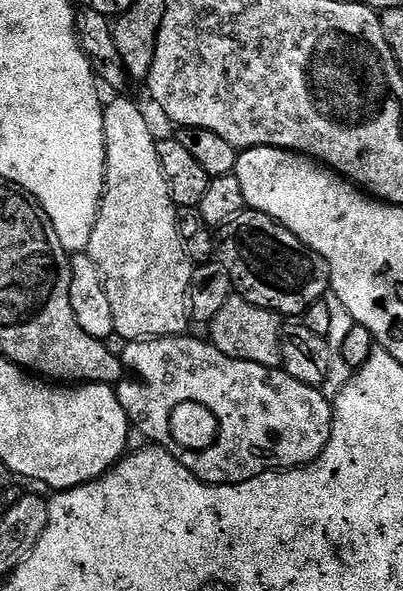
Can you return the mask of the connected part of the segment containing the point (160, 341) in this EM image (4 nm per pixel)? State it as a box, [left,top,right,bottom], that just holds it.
[117,334,332,484]

